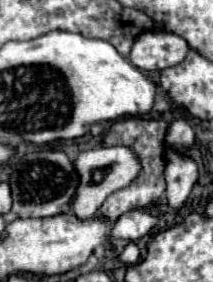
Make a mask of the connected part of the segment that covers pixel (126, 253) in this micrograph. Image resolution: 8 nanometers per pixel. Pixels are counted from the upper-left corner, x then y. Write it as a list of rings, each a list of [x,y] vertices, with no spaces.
[[[128,243],[128,245],[122,249],[122,253],[118,255],[118,259],[120,259],[122,263],[130,263],[130,265],[134,265],[134,263],[138,261],[138,257],[140,257],[140,251],[138,251],[138,247],[136,247],[134,243]]]

